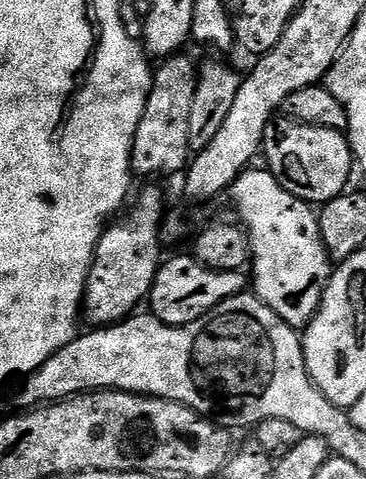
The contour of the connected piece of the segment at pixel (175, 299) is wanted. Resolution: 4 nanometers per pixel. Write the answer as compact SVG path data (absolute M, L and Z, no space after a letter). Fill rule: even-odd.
M185 254L178 258L166 257L162 261L147 299L148 313L156 316L165 326L189 326L214 310L223 300L244 294L247 290L247 278L242 271L212 270Z

